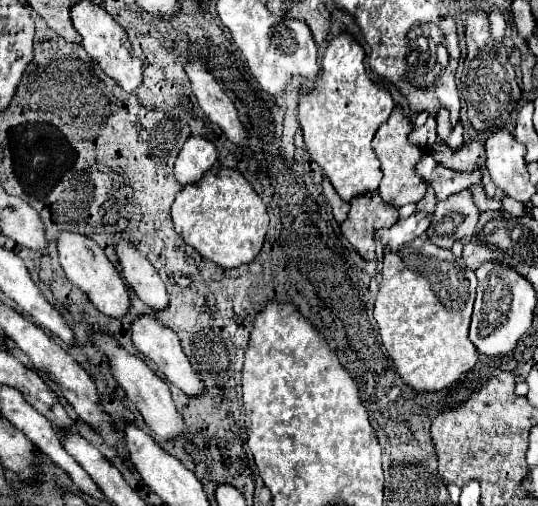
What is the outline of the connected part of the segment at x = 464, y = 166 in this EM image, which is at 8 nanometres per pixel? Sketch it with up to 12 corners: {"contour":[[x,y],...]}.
{"contour":[[436,141],[432,155],[458,173],[480,171],[484,145],[466,141],[458,153]]}

